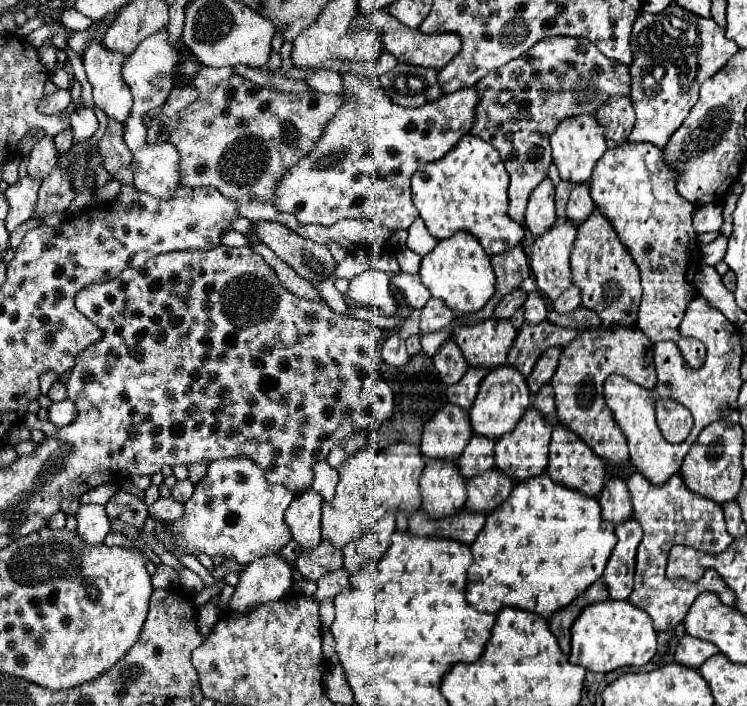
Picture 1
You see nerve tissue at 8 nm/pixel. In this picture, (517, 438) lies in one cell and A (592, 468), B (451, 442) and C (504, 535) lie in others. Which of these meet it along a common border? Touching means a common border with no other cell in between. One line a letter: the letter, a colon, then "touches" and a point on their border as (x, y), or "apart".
A: touches (548, 448)
B: apart
C: touches (530, 478)

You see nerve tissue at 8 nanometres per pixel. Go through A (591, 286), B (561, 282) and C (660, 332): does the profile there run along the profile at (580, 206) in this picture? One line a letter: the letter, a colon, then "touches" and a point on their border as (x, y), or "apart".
A: touches (587, 217)
B: touches (570, 223)
C: touches (590, 196)

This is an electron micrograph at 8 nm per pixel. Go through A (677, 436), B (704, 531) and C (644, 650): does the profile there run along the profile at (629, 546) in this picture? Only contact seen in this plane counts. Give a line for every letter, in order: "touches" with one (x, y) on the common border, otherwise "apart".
A: apart
B: touches (635, 554)
C: touches (617, 600)

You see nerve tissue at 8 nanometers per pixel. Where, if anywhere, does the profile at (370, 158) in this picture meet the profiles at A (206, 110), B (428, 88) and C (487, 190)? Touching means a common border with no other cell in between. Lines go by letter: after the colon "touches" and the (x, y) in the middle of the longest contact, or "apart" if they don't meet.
A: touches (315, 223)
B: touches (393, 101)
C: touches (422, 166)

